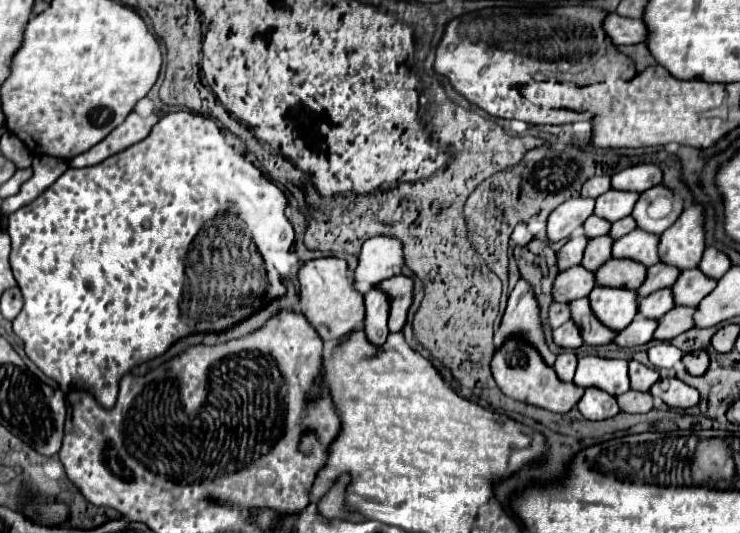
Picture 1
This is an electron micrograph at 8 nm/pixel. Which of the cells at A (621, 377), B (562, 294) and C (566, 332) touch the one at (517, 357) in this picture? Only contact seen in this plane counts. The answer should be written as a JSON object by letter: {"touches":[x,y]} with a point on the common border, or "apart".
{"A":{"touches":[578,385]},"B":"apart","C":"apart"}

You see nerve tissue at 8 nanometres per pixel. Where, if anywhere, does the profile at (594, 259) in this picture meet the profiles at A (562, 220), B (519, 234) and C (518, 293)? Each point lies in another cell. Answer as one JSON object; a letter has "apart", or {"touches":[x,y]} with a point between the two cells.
{"A":"apart","B":"apart","C":"apart"}

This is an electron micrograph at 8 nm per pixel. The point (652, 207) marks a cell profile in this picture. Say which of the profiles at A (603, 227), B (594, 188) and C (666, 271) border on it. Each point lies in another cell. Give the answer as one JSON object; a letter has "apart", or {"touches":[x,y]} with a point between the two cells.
{"A":"apart","B":"apart","C":"apart"}

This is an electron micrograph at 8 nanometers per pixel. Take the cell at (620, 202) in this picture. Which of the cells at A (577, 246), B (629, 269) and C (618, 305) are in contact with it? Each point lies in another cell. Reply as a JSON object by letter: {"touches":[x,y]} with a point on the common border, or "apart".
{"A":"apart","B":"apart","C":"apart"}

